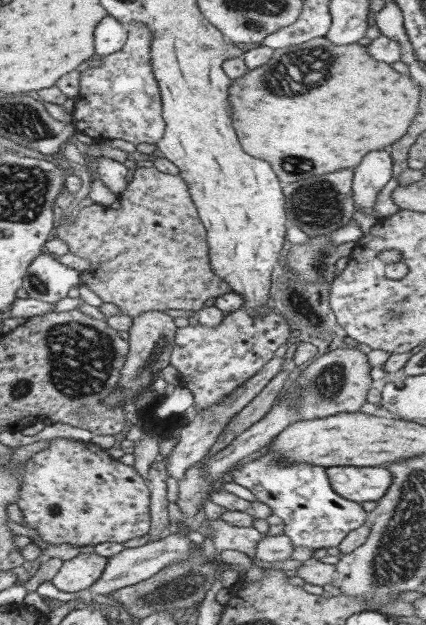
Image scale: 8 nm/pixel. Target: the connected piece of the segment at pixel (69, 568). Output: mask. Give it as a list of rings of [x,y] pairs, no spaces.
[[[78,554],[78,556],[64,561],[60,571],[51,581],[60,591],[68,592],[71,596],[83,594],[94,585],[105,572],[108,558],[98,555]]]

